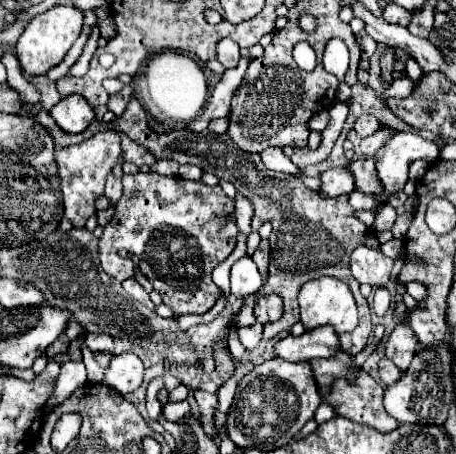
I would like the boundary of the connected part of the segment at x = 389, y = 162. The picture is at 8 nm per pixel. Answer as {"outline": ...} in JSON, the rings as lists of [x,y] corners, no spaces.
{"outline":[[[401,131],[387,145],[383,145],[375,153],[377,177],[383,185],[381,195],[373,195],[377,205],[383,205],[391,193],[401,191],[407,183],[409,165],[417,159],[427,163],[435,163],[439,159],[439,145],[422,137],[416,137],[415,132]]]}

